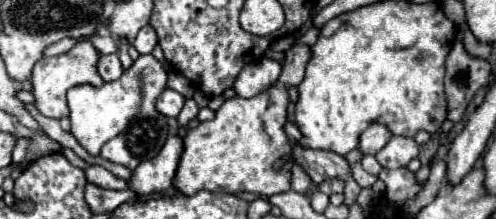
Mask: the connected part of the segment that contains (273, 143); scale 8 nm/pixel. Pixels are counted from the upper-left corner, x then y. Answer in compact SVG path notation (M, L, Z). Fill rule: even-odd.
M293 46L285 52L285 64L279 80L267 92L255 98L229 98L215 112L213 120L201 122L197 128L187 132L179 170L175 174L175 188L181 194L193 196L199 190L233 194L237 190L245 190L269 198L291 188L291 160L283 162L281 168L275 168L275 162L289 158L291 154L291 138L285 134L289 106L287 90L291 86L299 86L303 80L309 56L309 46Z

